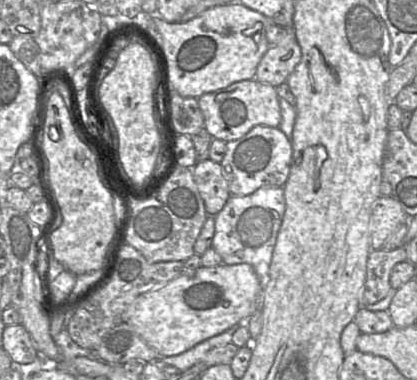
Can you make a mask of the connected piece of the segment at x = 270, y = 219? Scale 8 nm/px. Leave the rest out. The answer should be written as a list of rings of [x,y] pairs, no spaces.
[[[261,187],[250,195],[230,196],[223,209],[214,216],[215,234],[212,248],[226,265],[250,264],[264,290],[269,277],[277,235],[286,209],[283,187]]]

